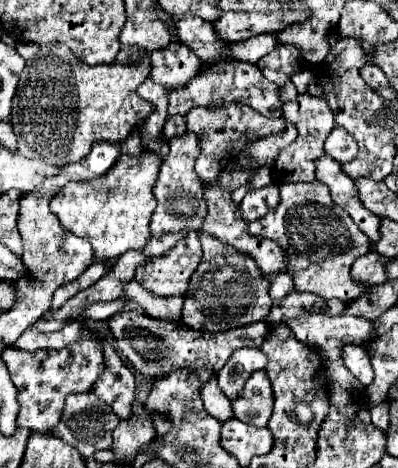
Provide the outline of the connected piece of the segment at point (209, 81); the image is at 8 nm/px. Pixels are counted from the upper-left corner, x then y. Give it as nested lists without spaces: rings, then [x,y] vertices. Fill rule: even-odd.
[[[226,60],[220,62],[220,68],[210,68],[202,74],[198,74],[196,78],[192,78],[184,88],[170,92],[168,94],[168,112],[170,116],[176,114],[188,114],[192,108],[214,108],[214,106],[228,106],[232,102],[240,102],[240,104],[250,104],[256,112],[260,112],[262,116],[282,116],[282,102],[280,102],[280,92],[276,84],[270,84],[270,80],[266,80],[262,76],[262,72],[258,70],[256,64],[252,62],[242,62],[242,60]]]

